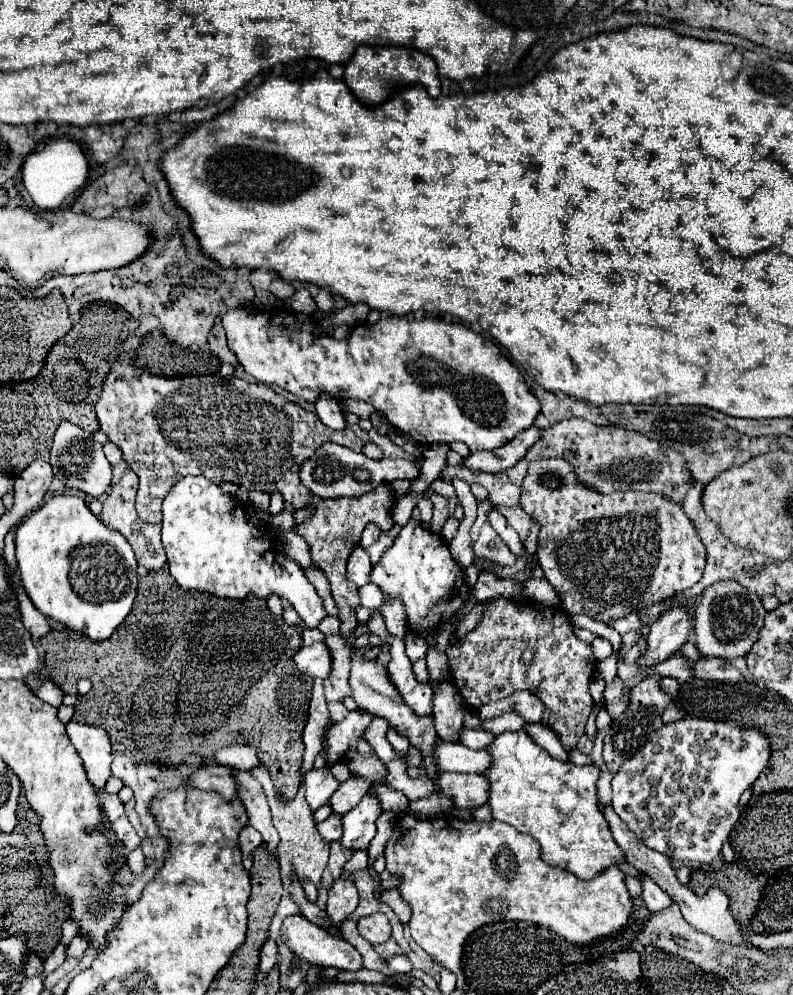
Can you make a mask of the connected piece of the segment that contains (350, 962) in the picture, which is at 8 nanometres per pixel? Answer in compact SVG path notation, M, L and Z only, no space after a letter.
M294 914L294 916L288 916L282 924L282 934L280 934L282 942L302 960L306 960L310 966L318 966L318 968L326 968L326 966L332 966L336 970L350 970L350 972L356 972L356 970L362 970L362 956L360 952L350 944L346 942L342 936L336 936L336 934L330 934L322 928L318 928L316 924L304 920L300 914Z

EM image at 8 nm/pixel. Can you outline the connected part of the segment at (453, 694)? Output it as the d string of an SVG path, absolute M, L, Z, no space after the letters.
M440 684L440 688L434 692L434 722L438 736L446 742L458 742L458 732L462 728L466 706L462 704L462 698L452 684Z

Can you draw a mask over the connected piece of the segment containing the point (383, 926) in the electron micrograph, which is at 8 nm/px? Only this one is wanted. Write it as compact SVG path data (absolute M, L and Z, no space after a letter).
M376 912L372 916L366 916L366 918L358 920L358 930L372 946L390 940L390 936L392 936L390 922L382 912Z

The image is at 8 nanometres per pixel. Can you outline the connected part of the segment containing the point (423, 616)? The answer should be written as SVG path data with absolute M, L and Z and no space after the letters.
M414 518L400 530L394 546L386 550L382 560L372 568L370 580L378 584L388 596L398 596L404 602L408 628L418 634L440 630L442 620L458 614L470 596L464 572L452 560L444 538L424 530Z

